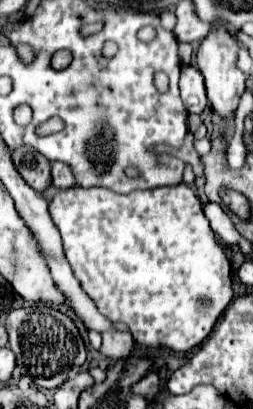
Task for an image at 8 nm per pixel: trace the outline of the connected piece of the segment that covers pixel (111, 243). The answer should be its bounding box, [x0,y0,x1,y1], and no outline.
[50,184,234,352]

